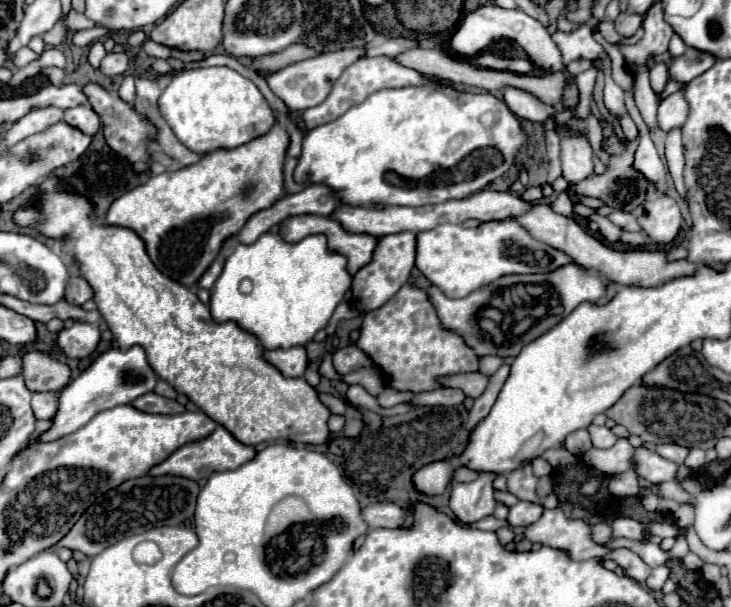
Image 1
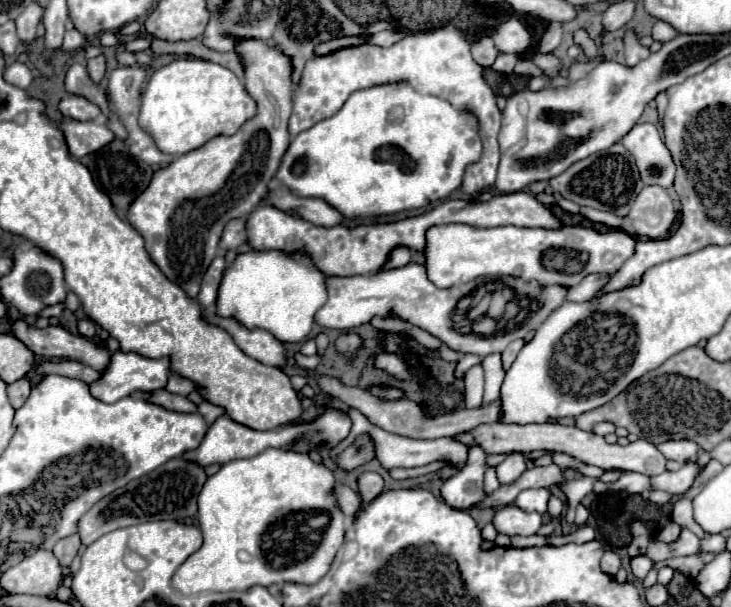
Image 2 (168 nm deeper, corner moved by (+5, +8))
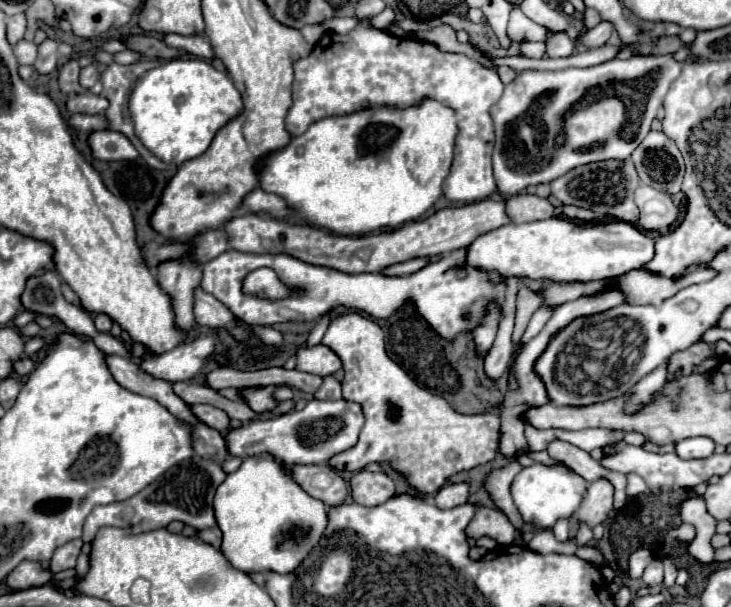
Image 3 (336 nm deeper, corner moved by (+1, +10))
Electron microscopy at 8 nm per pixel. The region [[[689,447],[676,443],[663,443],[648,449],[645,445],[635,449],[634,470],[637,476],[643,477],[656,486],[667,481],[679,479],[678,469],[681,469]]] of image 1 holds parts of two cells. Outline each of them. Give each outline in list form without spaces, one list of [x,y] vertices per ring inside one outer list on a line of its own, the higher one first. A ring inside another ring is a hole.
[[[663,443],[655,445],[654,450],[660,457],[673,461],[673,463],[679,463],[681,466],[689,454],[689,447],[676,445],[676,443]]]
[[[645,445],[635,449],[634,462],[637,476],[643,477],[656,486],[679,479],[676,473],[681,469],[681,465],[660,457],[654,449],[648,449]]]

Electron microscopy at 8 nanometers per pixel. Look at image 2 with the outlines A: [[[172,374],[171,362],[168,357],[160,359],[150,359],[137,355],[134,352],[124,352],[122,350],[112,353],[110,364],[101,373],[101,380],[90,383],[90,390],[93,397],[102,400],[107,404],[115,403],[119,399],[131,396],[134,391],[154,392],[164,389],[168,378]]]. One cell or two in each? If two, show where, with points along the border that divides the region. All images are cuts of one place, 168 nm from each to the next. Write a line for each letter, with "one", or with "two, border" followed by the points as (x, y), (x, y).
A: one

